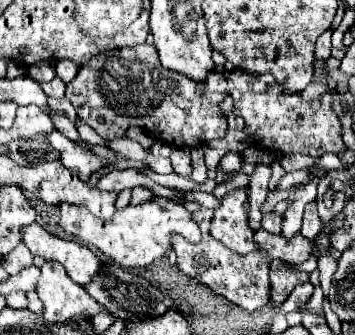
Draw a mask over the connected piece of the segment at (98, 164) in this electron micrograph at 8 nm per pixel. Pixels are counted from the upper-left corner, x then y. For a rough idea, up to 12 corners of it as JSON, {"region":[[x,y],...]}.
{"region":[[58,130],[48,142],[60,152],[66,168],[78,170],[82,180],[108,168],[90,150],[84,150]]}

